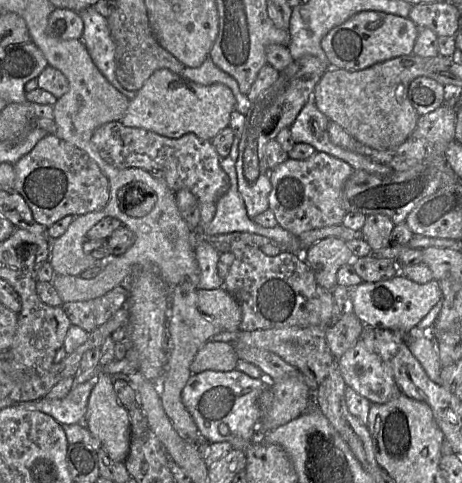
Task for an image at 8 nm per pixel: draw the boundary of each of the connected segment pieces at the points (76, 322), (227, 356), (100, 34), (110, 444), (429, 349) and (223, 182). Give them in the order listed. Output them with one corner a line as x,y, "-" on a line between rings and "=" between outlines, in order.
118,286
93,300
67,302
61,307
72,325
91,333
123,308
127,299
128,293
125,286
=
208,341
198,350
190,371
192,374
203,371
229,372
235,369
237,360
234,344
=
94,6
78,13
83,21
83,33
80,39
92,61
107,81
131,100
137,91
125,89
116,78
114,61
116,46
111,37
107,19
98,13
=
107,337
101,346
101,358
96,367
98,373
87,404
83,425
91,435
100,440
102,449
106,451
109,458
114,462
124,462
129,453
130,447
130,419
128,410
118,401
113,389
113,379
108,374
102,372
102,368
114,360
115,341
=
418,326
407,332
407,344
413,355
420,362
429,378
436,384
441,385
441,370
439,353
432,331
424,331
=
112,121
97,128
93,133
91,142
107,164
118,169
143,169
163,182
173,192
188,189
199,203
216,203
230,188
229,177
220,166
221,157
211,140
200,139
192,133
174,139
141,128
124,126
120,121

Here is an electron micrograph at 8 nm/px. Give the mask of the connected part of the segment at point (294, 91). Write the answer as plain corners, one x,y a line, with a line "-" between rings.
305,55
294,60
288,67
280,71
276,82
252,102
246,113
245,129
239,142
235,169
238,192
251,220
269,209
269,194
272,186
271,169
265,158
267,143
275,140
283,128
290,128
303,107
311,99
315,86
325,71
329,69
329,65
312,55

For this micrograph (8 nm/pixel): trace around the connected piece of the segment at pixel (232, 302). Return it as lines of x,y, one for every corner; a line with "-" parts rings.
224,288
197,291
198,309
222,332
237,332
241,324
242,311
236,299

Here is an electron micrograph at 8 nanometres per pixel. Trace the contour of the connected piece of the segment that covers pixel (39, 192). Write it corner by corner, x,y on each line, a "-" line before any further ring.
54,134
39,140
14,167
14,190
25,199
35,221
47,228
66,216
100,210
110,200
109,180
97,163
84,150

